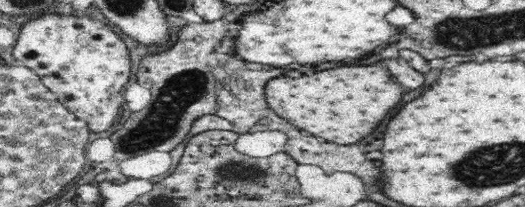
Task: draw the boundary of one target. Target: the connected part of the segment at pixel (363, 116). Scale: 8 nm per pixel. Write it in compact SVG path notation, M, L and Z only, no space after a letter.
M377 63L335 67L315 75L301 75L297 79L275 77L265 85L264 94L272 111L293 127L331 143L353 145L369 135L399 105L403 87L385 67Z

